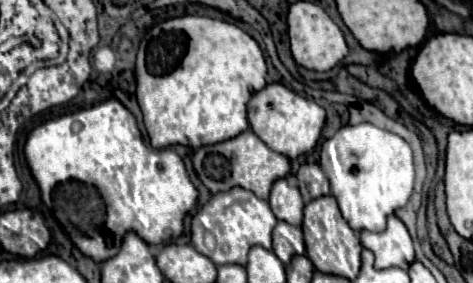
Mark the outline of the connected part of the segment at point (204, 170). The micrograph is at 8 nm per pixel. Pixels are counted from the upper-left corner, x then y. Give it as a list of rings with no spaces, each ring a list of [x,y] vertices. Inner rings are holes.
[[[246,130],[240,136],[230,138],[226,142],[198,148],[192,156],[192,162],[194,162],[194,170],[196,170],[198,178],[212,194],[242,186],[242,188],[254,192],[258,198],[268,200],[272,184],[290,174],[290,160],[284,154],[270,150],[252,130]],[[226,162],[230,166],[230,176],[226,176]]]

